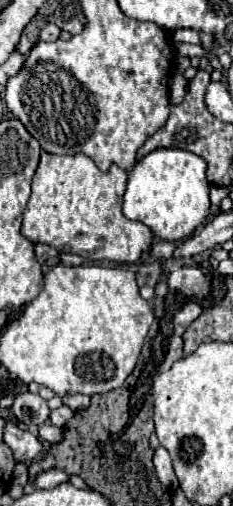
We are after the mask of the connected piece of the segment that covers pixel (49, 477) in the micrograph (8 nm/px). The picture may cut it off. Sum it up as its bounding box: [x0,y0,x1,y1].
[37,470,69,490]

